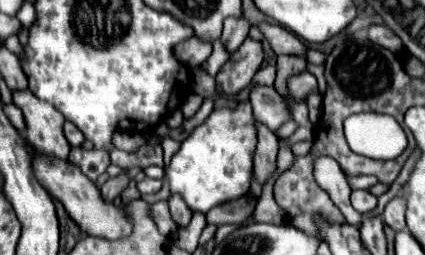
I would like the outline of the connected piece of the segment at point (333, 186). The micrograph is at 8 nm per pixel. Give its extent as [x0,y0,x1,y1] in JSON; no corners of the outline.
[314,155,362,227]

